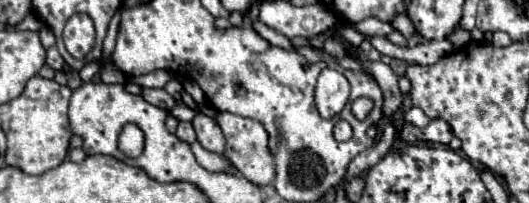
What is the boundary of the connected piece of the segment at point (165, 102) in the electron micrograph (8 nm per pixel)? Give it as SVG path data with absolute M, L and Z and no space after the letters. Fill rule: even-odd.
M144 89L144 91L142 91L142 97L144 97L148 103L152 103L152 105L156 105L156 107L160 107L160 109L166 109L166 111L170 111L170 109L174 107L172 95L168 95L164 89Z

